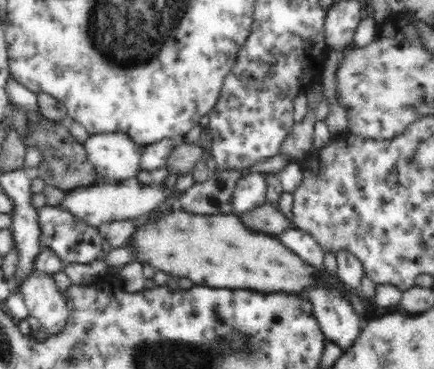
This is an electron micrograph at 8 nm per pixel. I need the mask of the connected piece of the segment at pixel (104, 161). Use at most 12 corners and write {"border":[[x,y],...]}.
{"border":[[123,132],[85,141],[103,183],[123,183],[140,167],[140,144]]}

